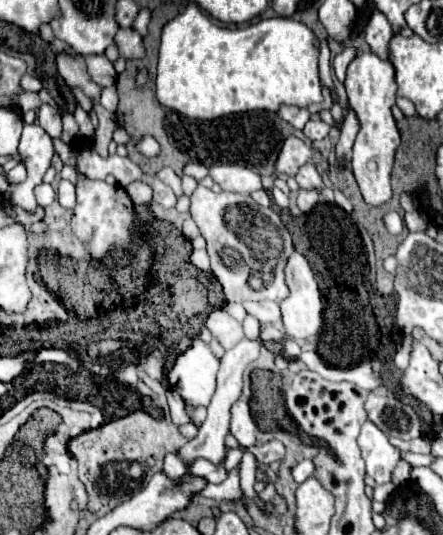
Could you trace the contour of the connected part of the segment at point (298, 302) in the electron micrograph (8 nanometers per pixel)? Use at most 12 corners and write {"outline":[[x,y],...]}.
{"outline":[[300,252],[284,268],[282,324],[294,340],[316,336],[324,304]]}

